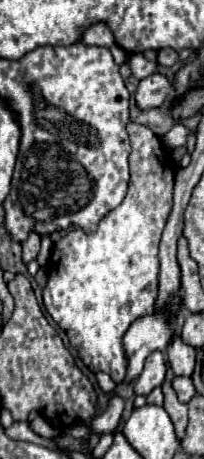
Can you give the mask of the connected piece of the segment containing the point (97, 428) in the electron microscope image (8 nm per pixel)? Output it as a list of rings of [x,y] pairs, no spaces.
[[[112,396],[110,398],[110,404],[108,404],[108,410],[96,418],[92,418],[90,422],[90,434],[106,434],[106,432],[114,432],[118,422],[120,422],[120,416],[122,416],[122,410],[124,410],[124,400],[120,396]]]

